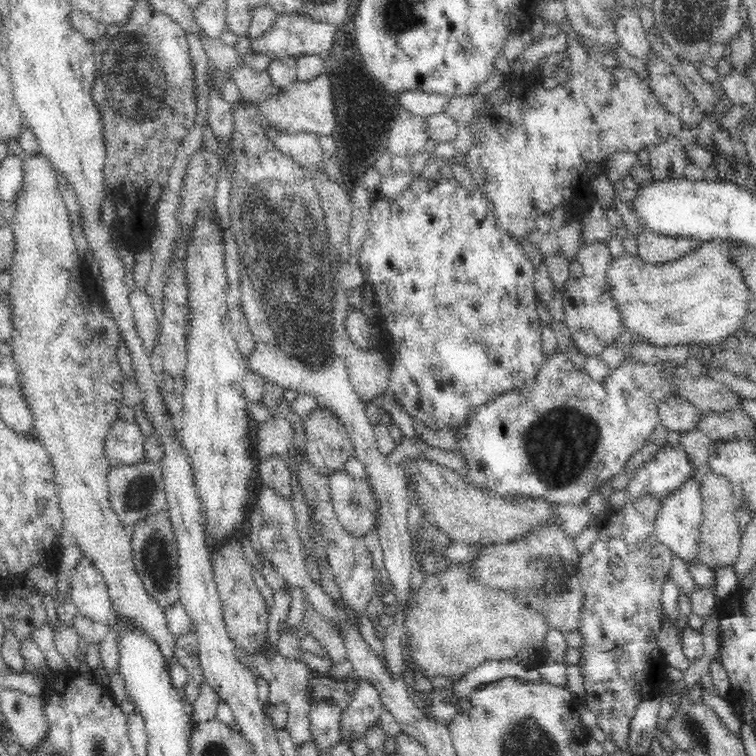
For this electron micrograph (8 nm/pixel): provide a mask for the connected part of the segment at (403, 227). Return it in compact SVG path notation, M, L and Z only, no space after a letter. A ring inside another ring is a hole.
M418 176L409 188L396 198L378 195L373 199L369 211L368 229L360 248L360 268L365 282L368 283L369 292L378 301L382 317L384 316L384 330L395 346L395 350L389 353L392 358L392 366L388 394L393 396L396 403L407 412L408 416L412 420L417 419L434 431L439 431L443 428L450 428L452 424L462 424L474 408L489 402L498 394L534 387L535 378L544 361L541 334L542 324L545 321L536 307L535 268L520 245L520 240L514 239L509 231L499 225L497 210L491 199L479 190L468 192L464 185L452 176L427 180L423 176Z

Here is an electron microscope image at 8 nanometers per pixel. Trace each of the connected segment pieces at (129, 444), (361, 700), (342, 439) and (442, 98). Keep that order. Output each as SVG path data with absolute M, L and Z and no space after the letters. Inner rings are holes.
M116 420L109 430L106 456L114 467L135 465L146 458L146 436L135 421Z
M359 679L351 700L342 710L341 742L349 746L350 736L366 738L366 732L376 725L383 709L374 685L369 680Z
M320 406L316 407L305 420L306 458L312 466L325 477L328 478L333 472L342 470L348 462L350 456L355 455L355 448L350 438L349 432L345 429L342 421L331 411Z
M407 90L399 94L399 106L414 116L426 117L444 113L450 96Z

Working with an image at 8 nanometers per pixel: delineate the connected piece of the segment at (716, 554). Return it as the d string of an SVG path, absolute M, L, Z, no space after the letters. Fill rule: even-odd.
M712 472L700 483L703 500L703 521L699 528L700 547L697 555L700 562L714 570L716 567L735 566L741 553L743 531L738 526L737 510L733 499L733 486L729 478Z

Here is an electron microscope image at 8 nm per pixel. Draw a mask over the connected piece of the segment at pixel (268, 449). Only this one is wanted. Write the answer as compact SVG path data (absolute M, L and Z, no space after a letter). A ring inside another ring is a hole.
M274 416L257 424L256 460L264 461L268 456L288 456L294 446L294 428L286 418Z

